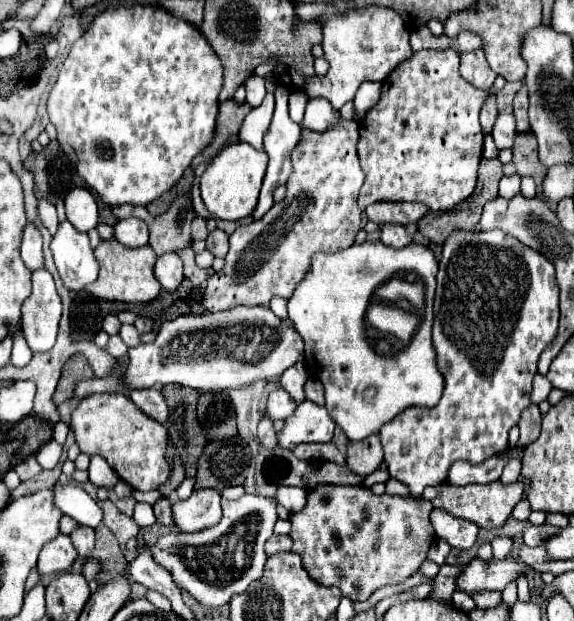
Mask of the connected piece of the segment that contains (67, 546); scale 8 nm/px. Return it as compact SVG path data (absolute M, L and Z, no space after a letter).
M58 534L52 542L48 542L38 558L38 572L40 574L62 574L66 572L76 560L76 550L68 534Z

